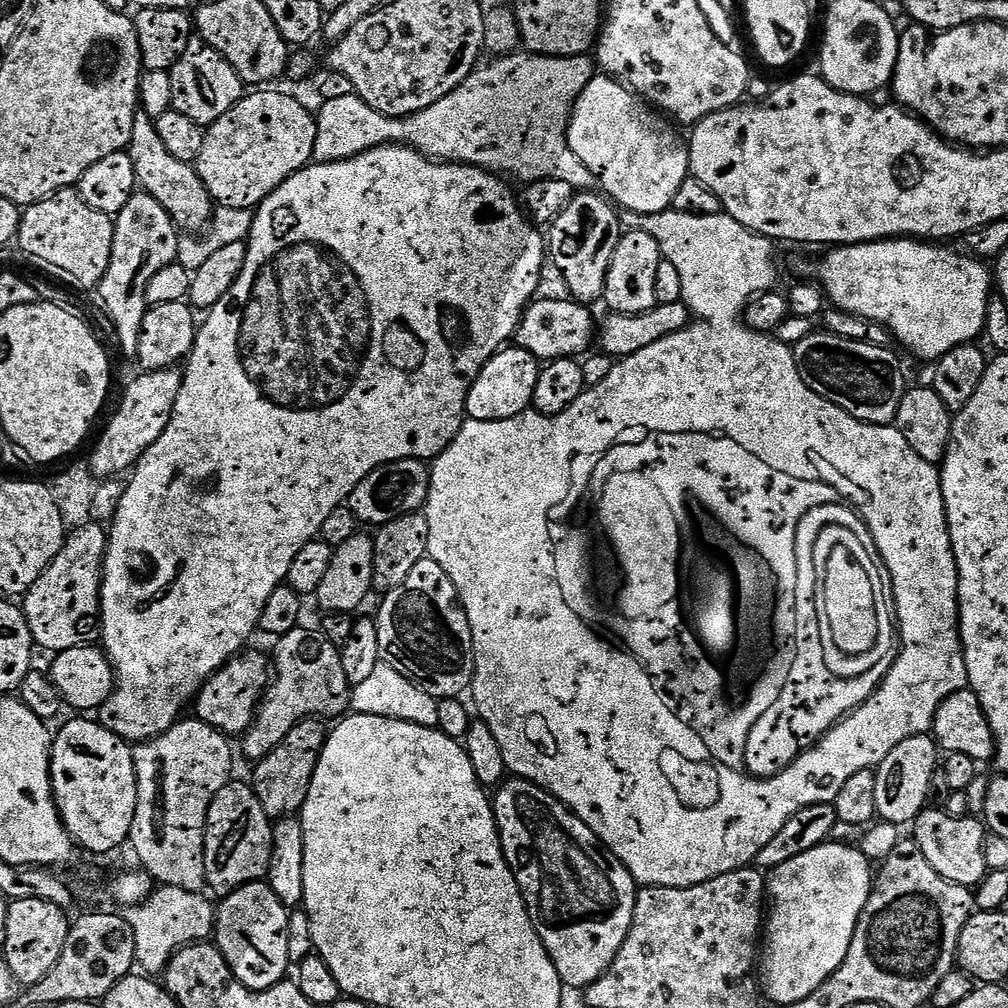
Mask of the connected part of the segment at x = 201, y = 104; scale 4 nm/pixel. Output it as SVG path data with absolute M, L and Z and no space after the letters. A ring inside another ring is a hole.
M203 42L189 43L170 68L172 108L201 126L211 126L242 99L242 81L222 53Z

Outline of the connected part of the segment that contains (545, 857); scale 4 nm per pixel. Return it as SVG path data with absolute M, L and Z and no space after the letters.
M519 778L505 779L495 789L492 812L496 816L496 829L500 832L500 845L504 851L508 869L512 871L518 886L522 890L528 913L532 919L532 925L536 928L536 933L542 938L542 946L546 946L550 962L554 962L554 970L558 970L561 985L568 987L569 984L572 988L586 990L594 982L598 982L598 978L602 978L602 974L606 974L606 970L614 962L618 950L622 950L622 946L630 934L632 919L634 918L634 906L636 905L636 893L638 891L636 880L630 874L630 870L626 870L623 862L609 848L604 846L604 843L594 834L594 830L590 830L590 826L586 826L586 822L582 822L582 818L575 816L562 801L551 796L549 792L541 790L538 785L531 784L529 780Z

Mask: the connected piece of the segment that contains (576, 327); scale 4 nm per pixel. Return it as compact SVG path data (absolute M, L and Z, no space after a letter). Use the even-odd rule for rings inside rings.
M564 298L564 300L540 299L533 299L532 303L525 308L520 324L516 328L515 347L532 352L544 362L583 357L589 351L587 348L591 344L593 347L598 336L598 320L592 317L593 309L577 303L571 298Z

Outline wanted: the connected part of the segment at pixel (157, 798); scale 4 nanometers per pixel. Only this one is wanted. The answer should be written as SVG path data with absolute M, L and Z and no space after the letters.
M195 718L181 719L170 730L152 740L141 740L132 748L134 770L138 782L138 802L132 823L130 848L140 859L139 867L152 877L157 885L178 887L196 893L205 891L206 862L204 861L204 827L210 802L222 786L232 779L233 741L214 726Z

